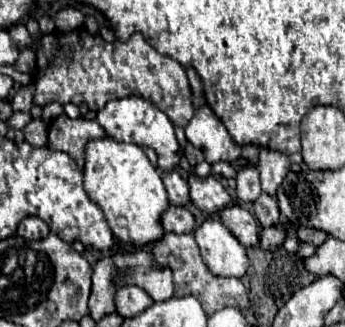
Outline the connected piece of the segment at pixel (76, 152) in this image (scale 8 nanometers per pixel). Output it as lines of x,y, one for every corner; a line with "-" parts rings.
59,115
51,127
49,127
49,149
55,151
65,151
69,153
77,165
83,169
85,163
85,145
93,139
101,139
105,137
105,129
101,129
101,125
97,125
97,121
89,121
89,119
69,119
67,115

